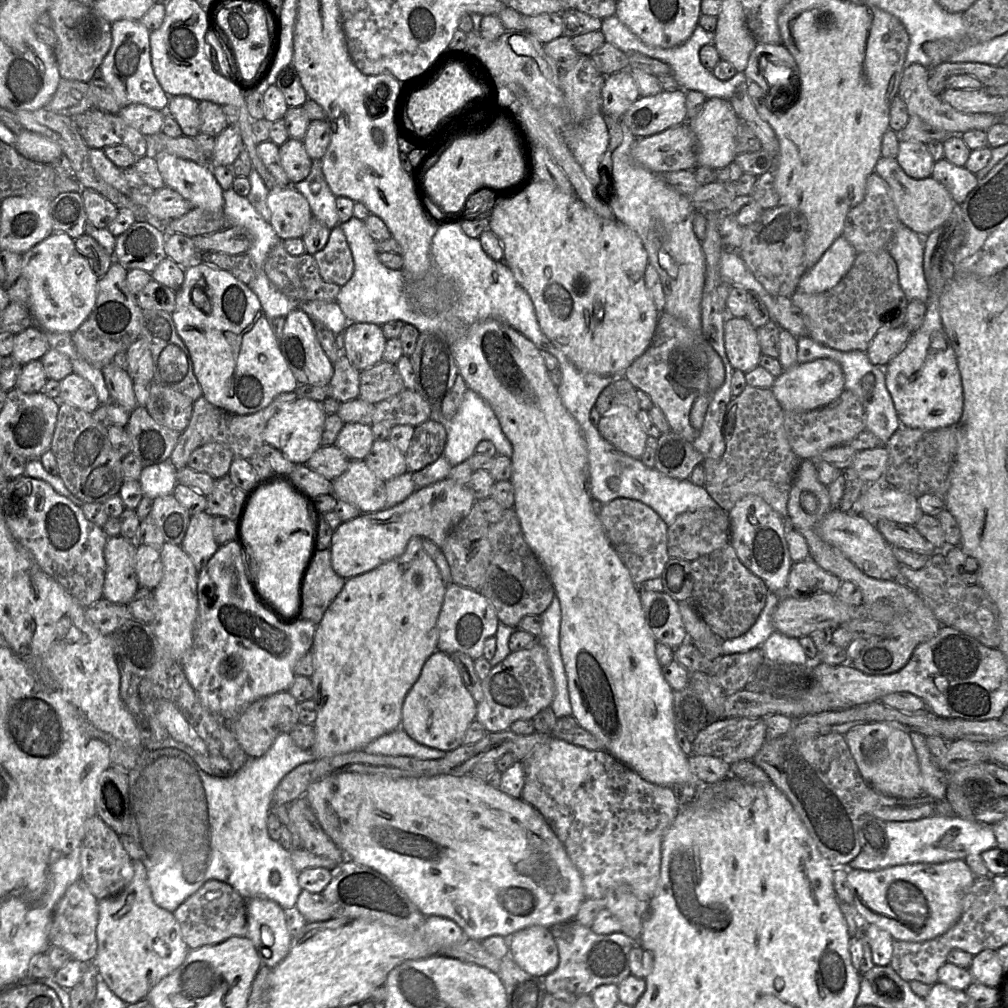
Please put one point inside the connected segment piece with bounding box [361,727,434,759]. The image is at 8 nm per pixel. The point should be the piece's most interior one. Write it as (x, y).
(396, 743)

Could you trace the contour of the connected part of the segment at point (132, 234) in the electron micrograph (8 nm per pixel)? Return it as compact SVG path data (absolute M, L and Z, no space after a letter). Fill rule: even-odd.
M136 221L116 237L114 261L126 270L139 269L151 273L164 260L166 234L146 221Z

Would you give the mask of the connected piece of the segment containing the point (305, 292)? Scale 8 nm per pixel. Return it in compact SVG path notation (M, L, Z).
M280 241L269 251L263 271L274 288L291 300L335 302L340 291L340 286L322 279L313 255L304 253L301 256L292 256L286 251L284 241Z

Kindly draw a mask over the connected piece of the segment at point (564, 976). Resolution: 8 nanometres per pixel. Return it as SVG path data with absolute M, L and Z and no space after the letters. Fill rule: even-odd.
M576 920L555 924L550 931L558 947L559 962L555 970L543 977L547 993L563 999L576 999L591 995L600 985L618 985L631 974L629 953L639 943L624 933L596 934Z

